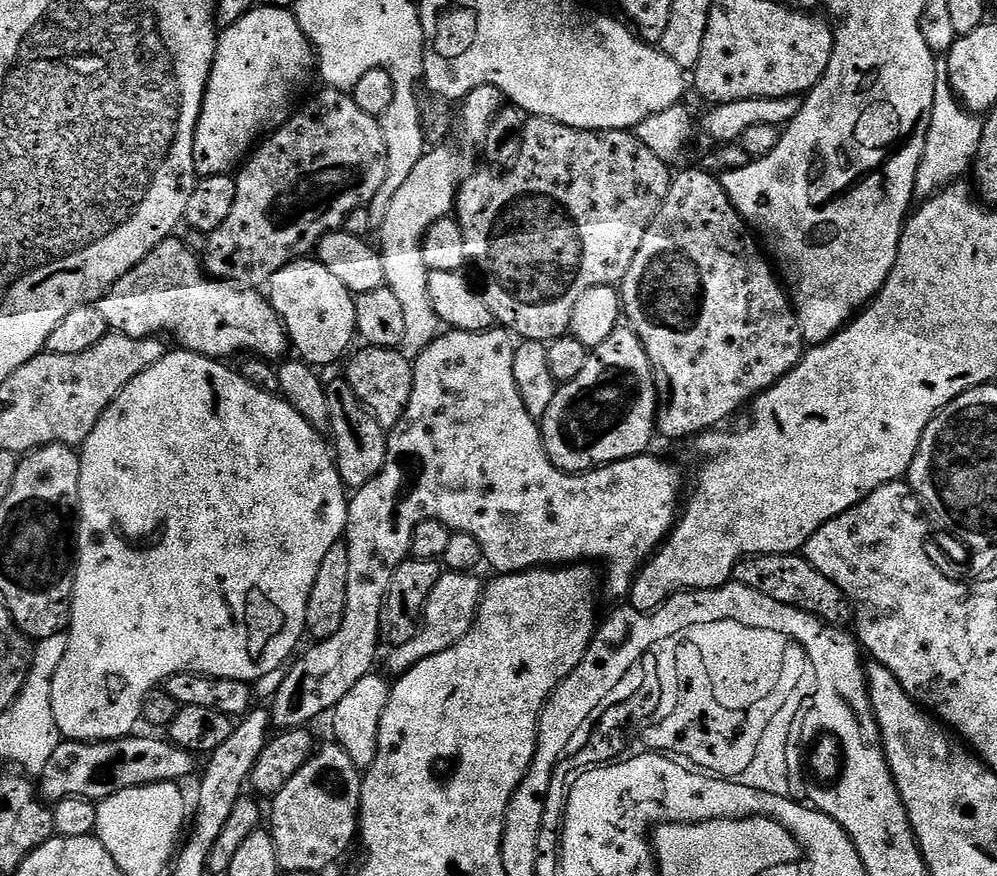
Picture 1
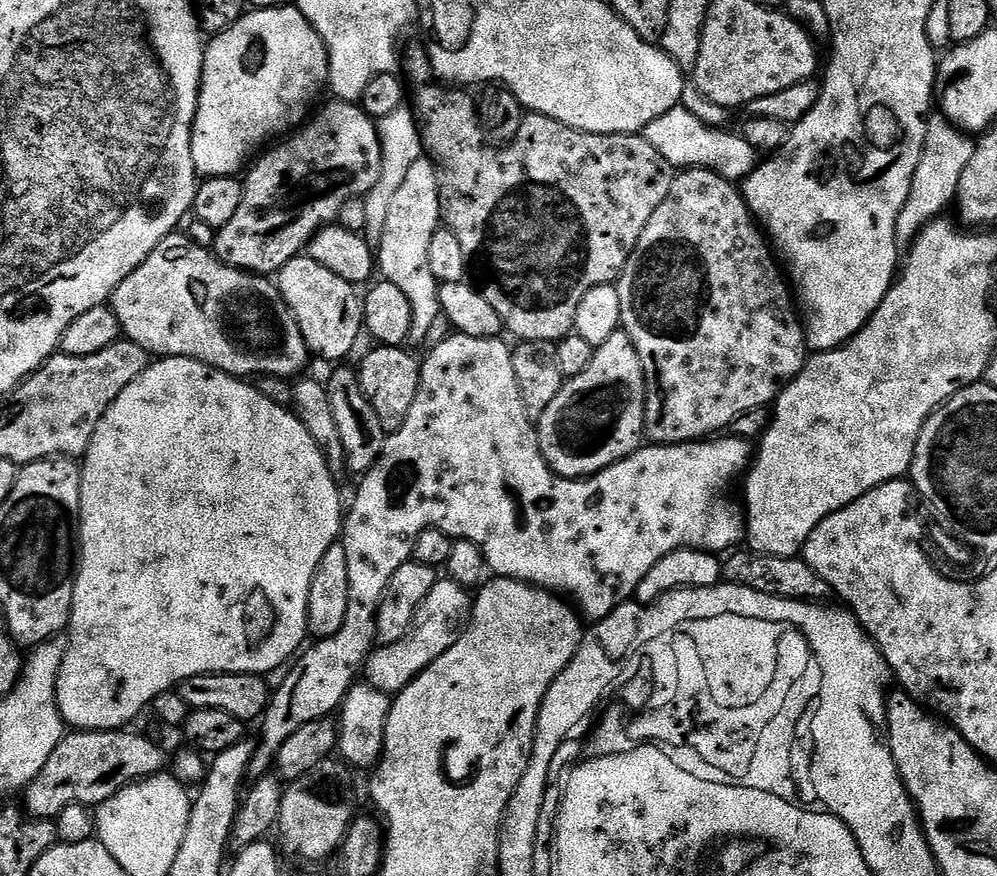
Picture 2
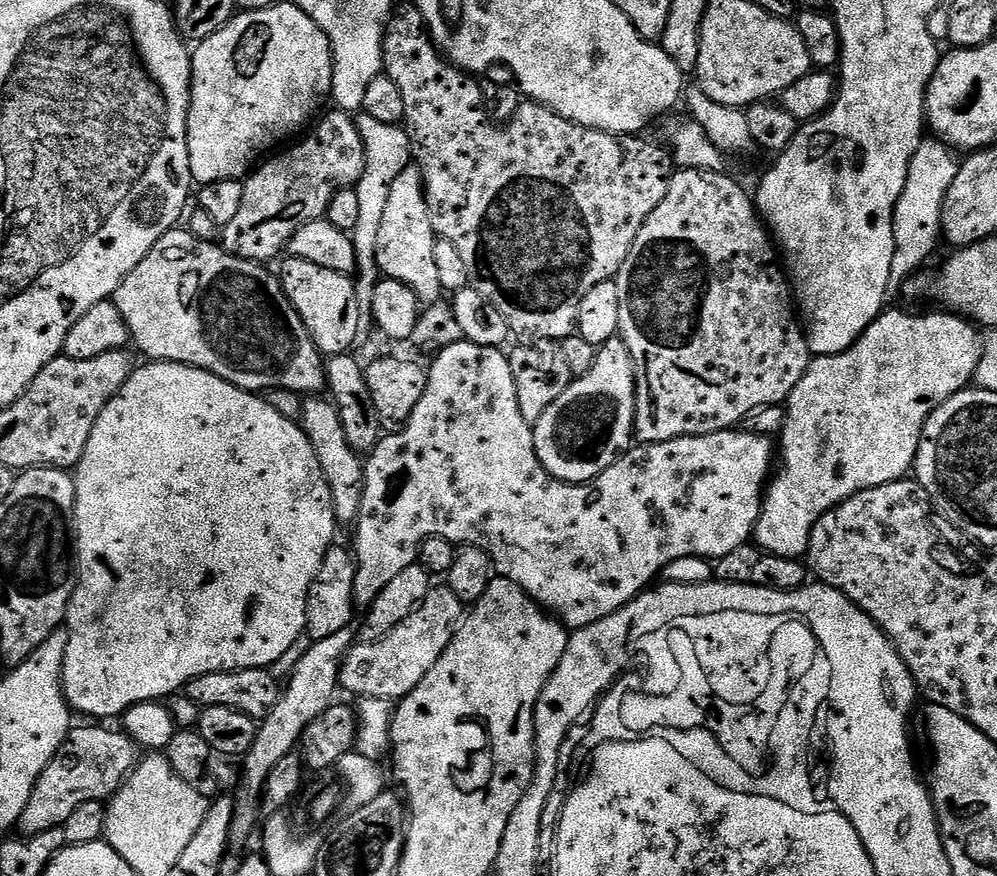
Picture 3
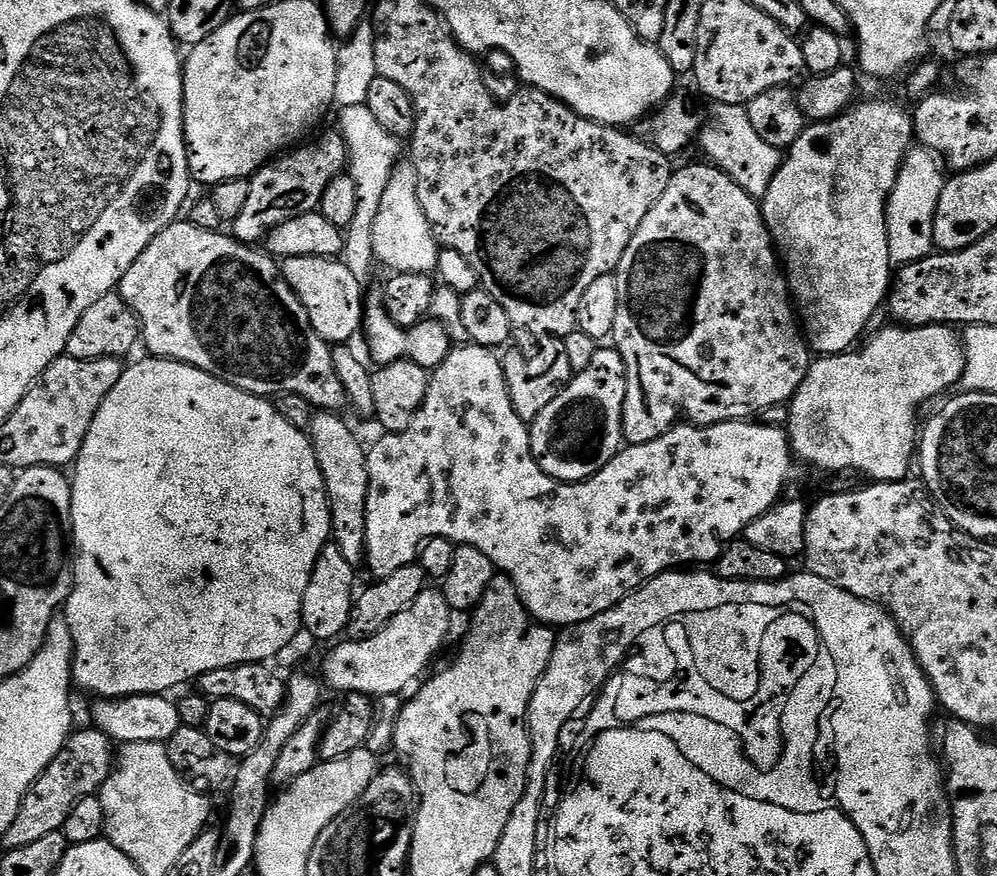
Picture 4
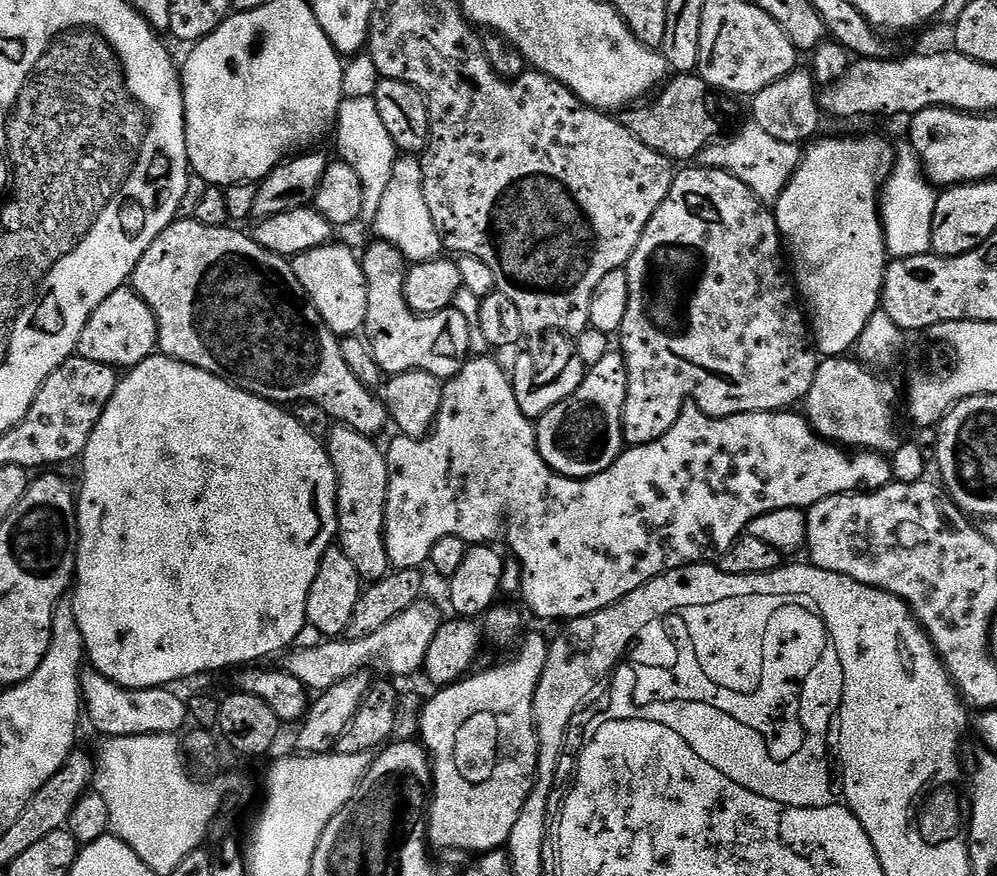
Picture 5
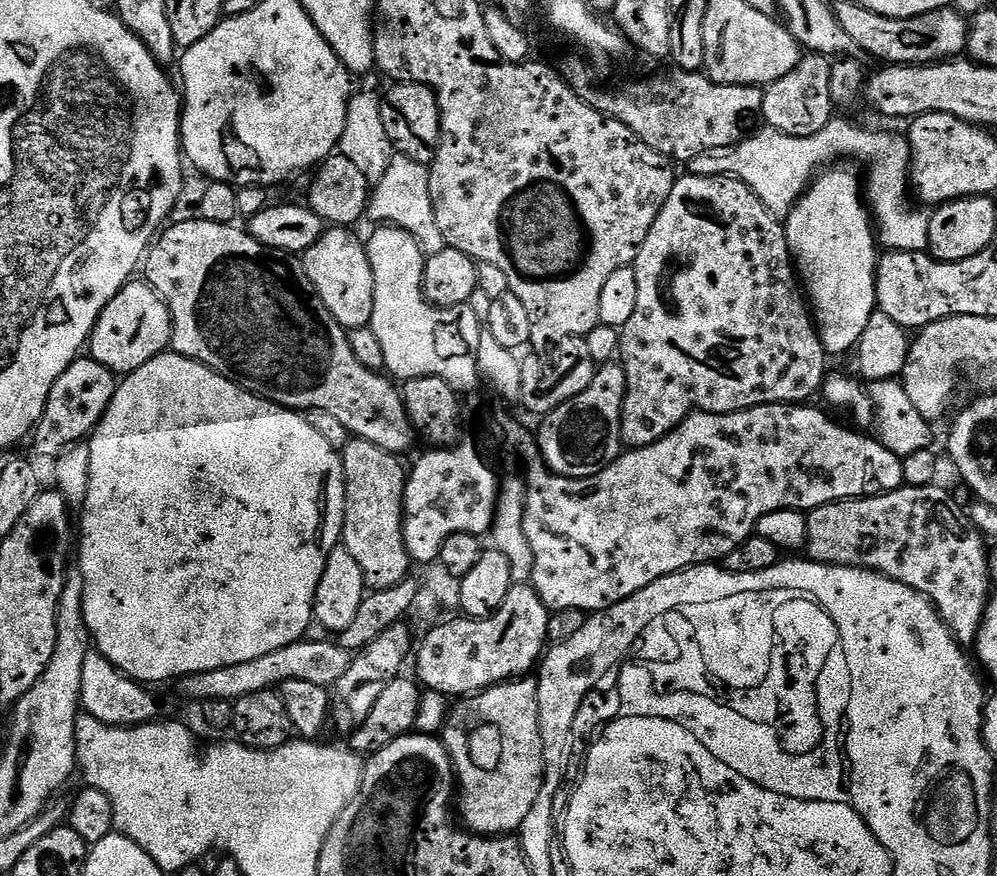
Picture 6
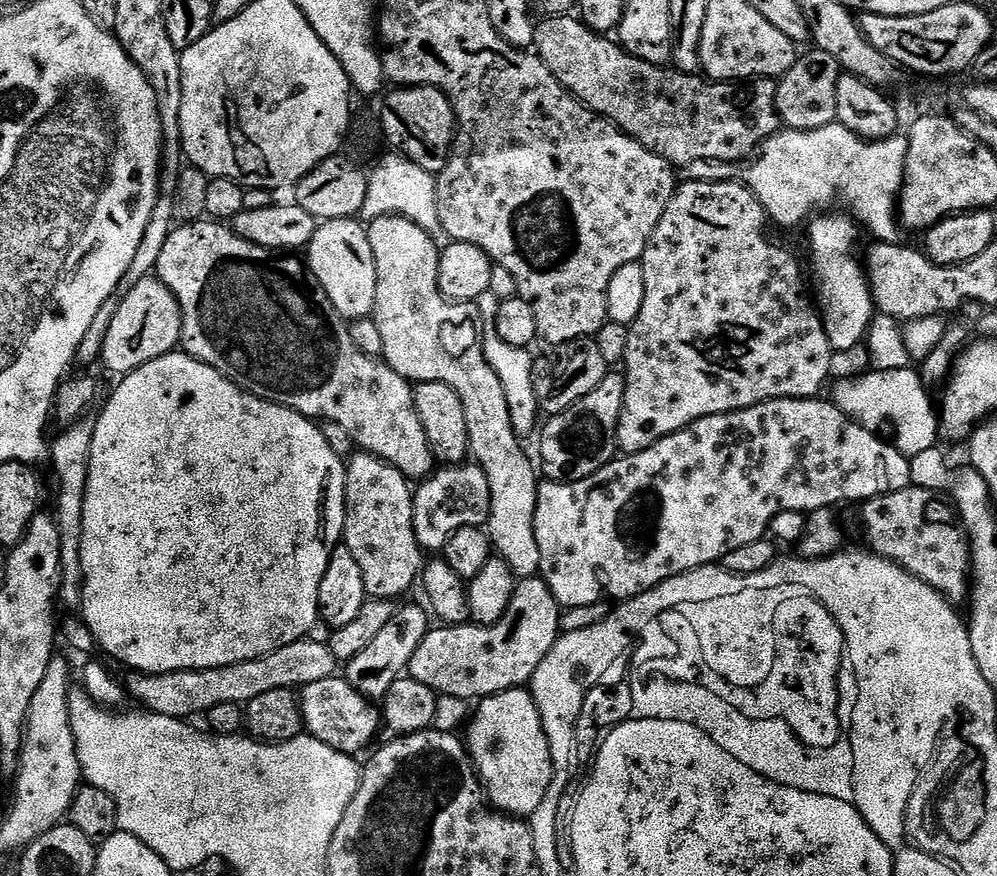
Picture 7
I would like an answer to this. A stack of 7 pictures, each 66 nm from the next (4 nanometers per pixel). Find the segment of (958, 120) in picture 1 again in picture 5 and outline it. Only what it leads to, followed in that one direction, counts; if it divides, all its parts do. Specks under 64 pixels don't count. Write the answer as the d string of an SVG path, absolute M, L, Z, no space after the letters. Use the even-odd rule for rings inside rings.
M904 142L896 148L896 161L892 172L884 183L880 197L880 223L884 226L884 241L889 257L905 260L915 256L927 256L932 252L932 227L937 189L924 175L924 163L912 149L911 143Z

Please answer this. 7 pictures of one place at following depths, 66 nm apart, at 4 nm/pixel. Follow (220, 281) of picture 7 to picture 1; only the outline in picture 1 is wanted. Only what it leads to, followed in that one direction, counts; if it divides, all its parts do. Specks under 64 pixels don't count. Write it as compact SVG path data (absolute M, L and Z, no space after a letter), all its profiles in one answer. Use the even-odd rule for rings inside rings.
M180 238L162 241L149 256L142 258L142 262L134 266L134 270L122 274L122 278L118 278L118 282L114 282L114 286L110 286L100 297L98 307L113 333L141 340L147 336L159 337L164 334L160 332L169 332L180 343L177 345L183 351L197 352L212 360L224 362L229 359L227 356L248 352L244 354L276 362L287 357L290 352L288 331L267 295L252 286L241 286L230 280L218 280L209 276L204 270L201 257L190 251Z

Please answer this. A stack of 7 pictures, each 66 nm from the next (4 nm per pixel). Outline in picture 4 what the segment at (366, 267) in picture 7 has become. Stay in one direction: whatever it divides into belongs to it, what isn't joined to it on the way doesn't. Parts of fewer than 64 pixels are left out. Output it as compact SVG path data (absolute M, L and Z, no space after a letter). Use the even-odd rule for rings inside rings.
M299 256L283 261L282 267L286 282L290 282L290 286L306 306L314 330L318 330L324 340L333 346L344 346L355 332L361 331L366 292L343 259L330 256Z

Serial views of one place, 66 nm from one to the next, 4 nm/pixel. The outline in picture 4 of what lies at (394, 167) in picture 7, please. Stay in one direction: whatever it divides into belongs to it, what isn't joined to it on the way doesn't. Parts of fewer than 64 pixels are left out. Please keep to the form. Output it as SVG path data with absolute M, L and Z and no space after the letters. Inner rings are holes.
M400 162L390 175L390 182L383 191L379 205L378 218L373 228L373 254L375 259L386 267L393 268L393 273L401 272L436 272L436 263L441 254L441 247L436 243L432 227L418 202L418 174L411 171L409 165Z

